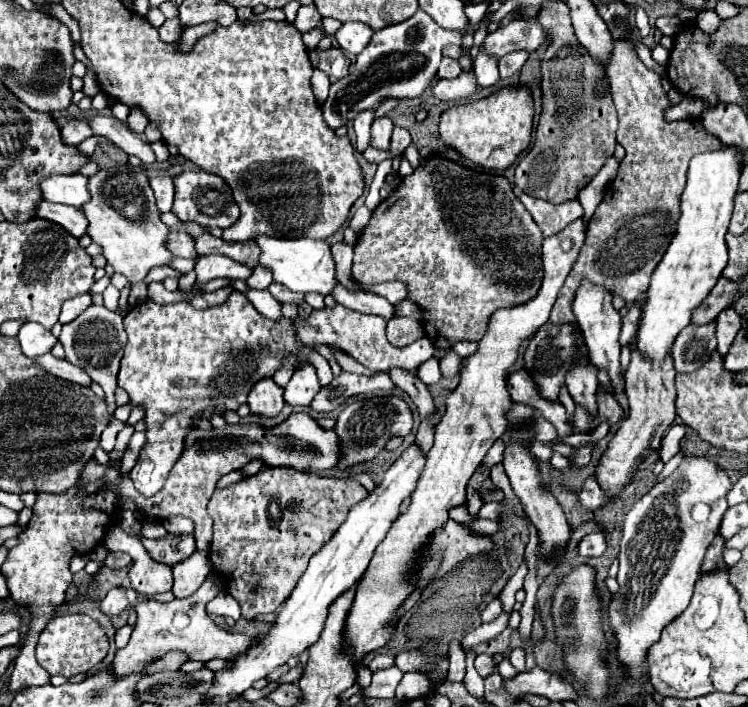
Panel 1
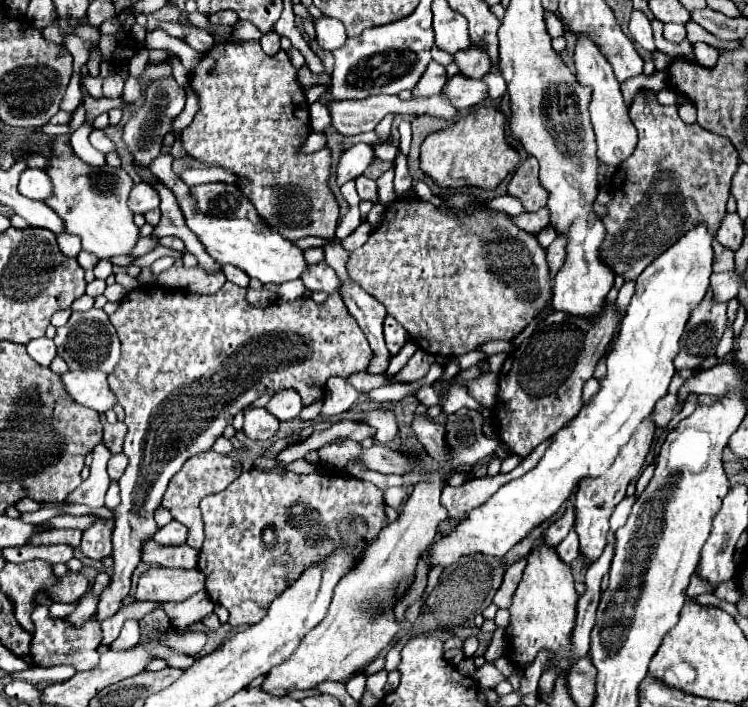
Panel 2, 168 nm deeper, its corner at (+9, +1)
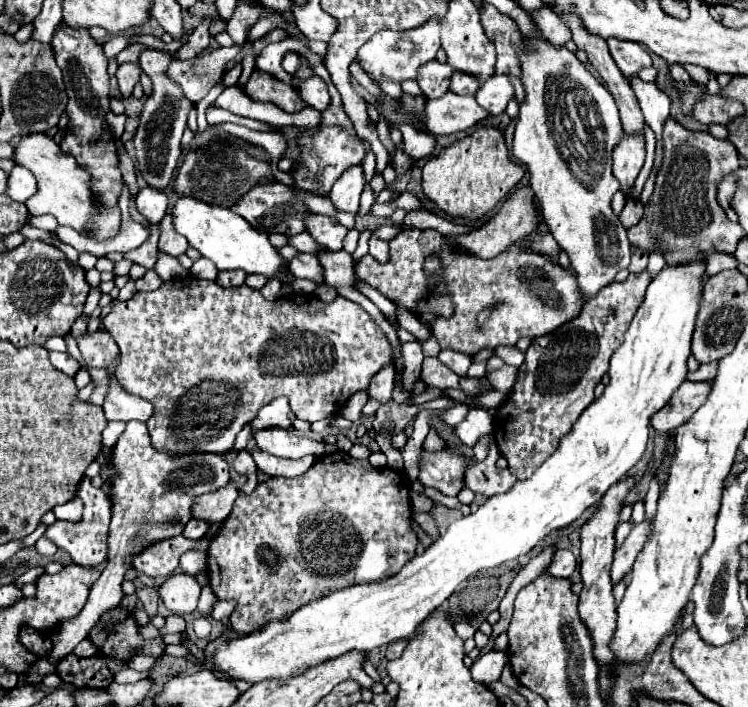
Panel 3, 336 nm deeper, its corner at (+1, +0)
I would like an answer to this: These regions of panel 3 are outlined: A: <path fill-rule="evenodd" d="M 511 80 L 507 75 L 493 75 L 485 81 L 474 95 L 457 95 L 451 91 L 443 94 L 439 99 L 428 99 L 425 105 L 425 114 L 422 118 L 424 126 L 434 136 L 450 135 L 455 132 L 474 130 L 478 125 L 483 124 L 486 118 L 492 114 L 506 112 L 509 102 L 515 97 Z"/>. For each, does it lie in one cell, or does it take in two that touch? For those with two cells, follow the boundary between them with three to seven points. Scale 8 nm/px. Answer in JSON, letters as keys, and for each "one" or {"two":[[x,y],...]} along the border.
{"A":{"two":[[474,95],[476,101],[491,114]]}}

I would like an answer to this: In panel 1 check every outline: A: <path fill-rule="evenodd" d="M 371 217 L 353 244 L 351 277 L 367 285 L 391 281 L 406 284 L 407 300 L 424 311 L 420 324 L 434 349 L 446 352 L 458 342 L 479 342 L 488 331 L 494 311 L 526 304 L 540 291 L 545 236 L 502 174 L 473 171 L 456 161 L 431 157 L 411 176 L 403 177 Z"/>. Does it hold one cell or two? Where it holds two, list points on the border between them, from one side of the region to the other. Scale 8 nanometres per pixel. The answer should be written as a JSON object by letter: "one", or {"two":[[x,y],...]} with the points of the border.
{"A":"one"}

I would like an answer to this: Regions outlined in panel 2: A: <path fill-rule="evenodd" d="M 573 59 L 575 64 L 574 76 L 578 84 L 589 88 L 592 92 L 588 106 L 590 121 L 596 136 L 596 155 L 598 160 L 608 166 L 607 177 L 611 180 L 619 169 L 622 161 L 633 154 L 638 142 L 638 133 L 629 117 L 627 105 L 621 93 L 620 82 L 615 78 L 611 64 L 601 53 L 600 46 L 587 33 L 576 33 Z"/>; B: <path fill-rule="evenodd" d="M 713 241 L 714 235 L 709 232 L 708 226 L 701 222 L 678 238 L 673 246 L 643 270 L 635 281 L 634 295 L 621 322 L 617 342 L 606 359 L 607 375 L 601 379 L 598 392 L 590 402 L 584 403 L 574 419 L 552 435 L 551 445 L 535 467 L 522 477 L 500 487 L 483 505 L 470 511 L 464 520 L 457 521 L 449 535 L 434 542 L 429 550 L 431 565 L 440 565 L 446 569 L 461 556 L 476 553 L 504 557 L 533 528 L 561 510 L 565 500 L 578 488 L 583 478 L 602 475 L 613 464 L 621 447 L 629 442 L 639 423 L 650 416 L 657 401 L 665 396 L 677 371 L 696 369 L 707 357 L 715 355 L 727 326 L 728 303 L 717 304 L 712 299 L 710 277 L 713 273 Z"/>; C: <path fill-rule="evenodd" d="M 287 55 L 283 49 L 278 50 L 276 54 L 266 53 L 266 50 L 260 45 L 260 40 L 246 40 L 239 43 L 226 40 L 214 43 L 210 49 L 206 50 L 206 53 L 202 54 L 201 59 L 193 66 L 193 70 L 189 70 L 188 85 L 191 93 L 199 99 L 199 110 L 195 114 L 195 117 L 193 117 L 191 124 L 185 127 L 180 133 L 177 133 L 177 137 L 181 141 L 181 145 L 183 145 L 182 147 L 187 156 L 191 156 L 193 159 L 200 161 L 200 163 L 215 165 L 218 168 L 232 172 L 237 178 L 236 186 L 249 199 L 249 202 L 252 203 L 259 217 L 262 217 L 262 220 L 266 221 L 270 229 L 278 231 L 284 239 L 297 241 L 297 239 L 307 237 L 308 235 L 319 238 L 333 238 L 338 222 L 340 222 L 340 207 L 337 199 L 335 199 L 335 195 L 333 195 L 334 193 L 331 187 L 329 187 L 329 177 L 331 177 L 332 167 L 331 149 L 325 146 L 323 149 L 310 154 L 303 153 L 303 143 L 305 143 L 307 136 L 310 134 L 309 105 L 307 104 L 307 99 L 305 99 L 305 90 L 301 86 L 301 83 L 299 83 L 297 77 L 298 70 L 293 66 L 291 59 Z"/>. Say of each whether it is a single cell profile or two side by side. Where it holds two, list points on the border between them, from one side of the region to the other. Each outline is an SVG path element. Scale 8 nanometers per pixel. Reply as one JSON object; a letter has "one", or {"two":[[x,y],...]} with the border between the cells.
{"A":"one","B":{"two":[[709,289],[686,320],[679,347],[672,359],[676,371]]},"C":"one"}

